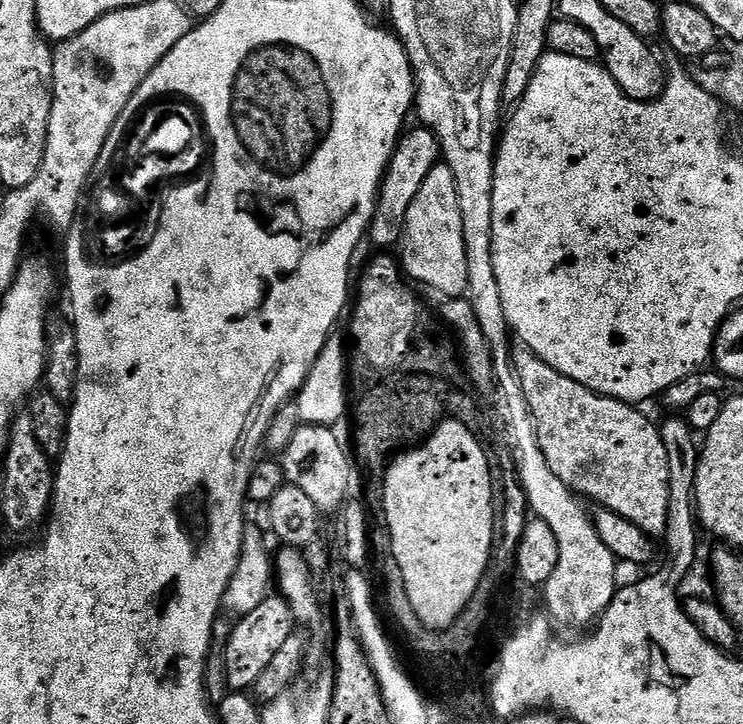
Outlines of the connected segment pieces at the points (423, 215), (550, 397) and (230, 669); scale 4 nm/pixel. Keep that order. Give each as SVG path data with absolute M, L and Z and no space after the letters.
M437 162L434 170L426 174L422 190L418 190L414 202L404 219L402 268L413 281L425 283L447 297L463 297L468 290L466 270L466 242L462 238L462 213L458 210L458 186L454 186L454 174L447 164Z
M512 348L512 366L524 395L523 403L528 404L536 423L536 444L546 458L546 466L562 478L567 488L581 497L589 496L593 505L609 508L634 522L648 536L663 537L670 474L659 427L636 409L639 407L600 396L574 382L574 378L558 374L554 366L546 366L529 348Z
M271 595L259 601L254 610L241 617L234 625L230 638L224 646L224 677L229 689L247 691L255 687L263 668L267 667L275 652L296 630L289 604L279 595Z

